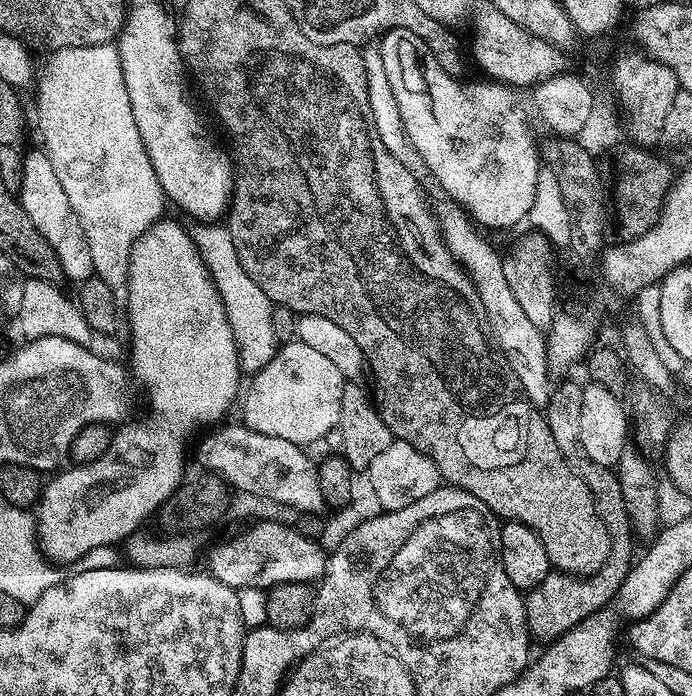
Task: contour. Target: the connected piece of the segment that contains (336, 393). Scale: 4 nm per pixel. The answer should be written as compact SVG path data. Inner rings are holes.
M293 338L288 344L279 345L272 361L251 380L248 393L246 388L242 396L242 420L247 427L274 438L286 438L286 442L309 446L340 423L345 373L340 372L330 358L318 354L318 350L306 346L301 340Z

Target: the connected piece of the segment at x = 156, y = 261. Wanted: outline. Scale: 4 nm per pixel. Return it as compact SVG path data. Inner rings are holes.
M168 218L157 221L152 230L144 233L143 238L131 250L129 320L132 323L131 371L135 379L137 376L144 383L157 414L164 419L164 424L169 429L138 428L133 422L125 423L119 429L121 432L117 431L113 435L110 450L106 450L102 458L89 464L65 467L51 477L52 481L49 479L45 483L34 519L41 553L53 565L75 565L95 547L119 545L139 529L136 527L147 516L155 517L160 507L175 494L185 479L184 444L176 432L186 431L191 424L212 426L223 421L228 407L235 400L237 403L238 393L241 391L240 359L236 354L236 343L216 284L204 265L191 233L178 223L168 221Z

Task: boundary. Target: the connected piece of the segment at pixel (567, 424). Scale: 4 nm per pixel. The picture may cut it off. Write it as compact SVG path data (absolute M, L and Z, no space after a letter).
M568 380L565 384L557 383L552 390L552 397L546 409L546 419L550 426L550 434L554 434L554 443L558 445L558 450L562 450L562 454L566 458L566 462L573 468L573 470L580 475L586 482L586 486L592 491L592 496L596 499L596 511L604 517L607 521L608 533L610 538L614 541L612 552L608 556L605 564L598 569L597 572L592 573L591 576L576 576L571 572L563 572L561 570L549 571L547 578L536 588L531 589L527 593L524 602L524 617L528 619L528 631L533 637L536 636L543 642L551 642L558 636L564 636L574 626L578 626L582 621L589 620L592 616L603 613L603 608L613 599L617 599L620 587L624 584L625 578L628 577L629 570L632 569L634 563L634 555L632 556L632 524L628 521L630 518L629 509L624 506L624 499L620 497L622 494L622 486L620 479L617 478L615 471L610 468L603 468L598 466L598 462L594 462L586 454L586 450L582 450L582 398L584 397L584 384Z

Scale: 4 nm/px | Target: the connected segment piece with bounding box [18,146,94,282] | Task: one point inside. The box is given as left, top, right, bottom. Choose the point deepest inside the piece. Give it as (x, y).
(41, 195)

